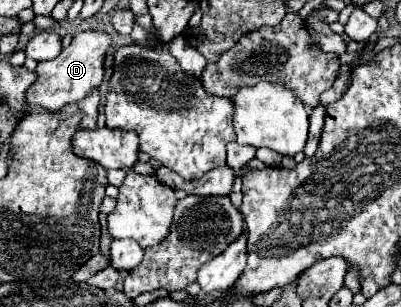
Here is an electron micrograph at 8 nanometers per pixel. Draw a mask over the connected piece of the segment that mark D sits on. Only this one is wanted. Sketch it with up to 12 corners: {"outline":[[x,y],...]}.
{"outline":[[81,31],[41,61],[27,111],[59,111],[97,89],[111,35]]}

